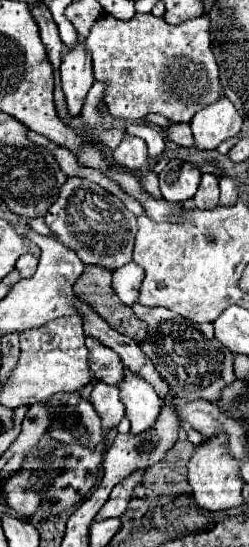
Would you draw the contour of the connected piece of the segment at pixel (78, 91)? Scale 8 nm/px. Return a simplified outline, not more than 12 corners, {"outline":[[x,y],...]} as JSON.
{"outline":[[82,43],[64,49],[60,81],[68,113],[78,115],[94,83]]}

